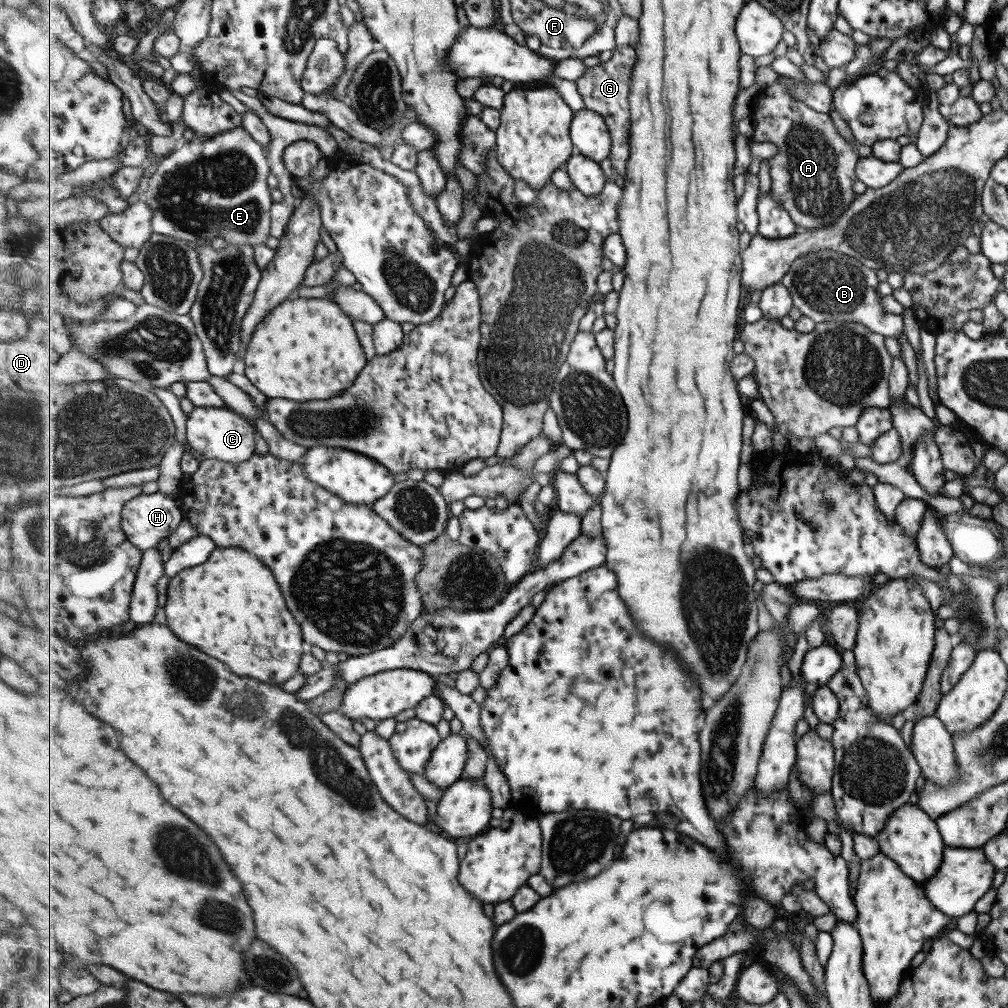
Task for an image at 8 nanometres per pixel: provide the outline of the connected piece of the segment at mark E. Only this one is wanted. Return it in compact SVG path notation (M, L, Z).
M234 129L214 137L195 135L182 147L164 156L150 178L143 200L153 209L153 232L173 236L187 242L201 243L206 239L223 237L232 244L250 244L263 249L271 235L272 206L271 188L267 178L272 173L267 150L246 130Z

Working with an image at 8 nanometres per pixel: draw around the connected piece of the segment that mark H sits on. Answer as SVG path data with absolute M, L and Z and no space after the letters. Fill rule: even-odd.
M160 491L155 494L137 496L127 503L122 510L122 527L130 537L130 541L145 553L155 548L161 540L173 535L184 519L184 512L179 503L176 494L169 495Z

